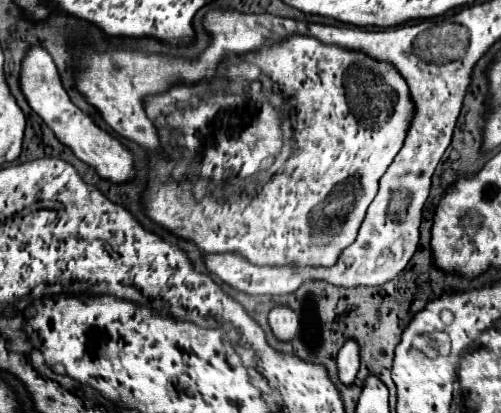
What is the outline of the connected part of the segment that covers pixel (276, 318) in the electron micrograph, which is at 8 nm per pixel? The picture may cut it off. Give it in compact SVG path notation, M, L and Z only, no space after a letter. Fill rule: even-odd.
M274 307L270 311L268 323L270 323L270 329L272 329L274 337L278 341L284 341L284 343L292 341L300 331L298 315L290 307Z

